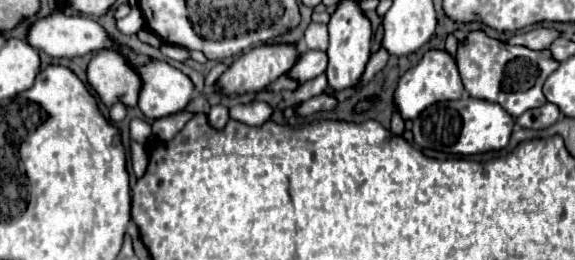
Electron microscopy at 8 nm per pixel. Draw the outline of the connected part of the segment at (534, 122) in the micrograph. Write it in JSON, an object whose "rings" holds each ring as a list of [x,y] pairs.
{"rings":[[[545,103],[543,107],[539,109],[531,109],[531,111],[525,111],[517,123],[525,129],[545,129],[549,125],[553,125],[555,121],[559,119],[559,109],[553,105],[553,103]]]}

